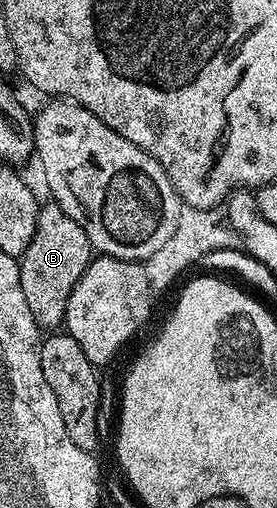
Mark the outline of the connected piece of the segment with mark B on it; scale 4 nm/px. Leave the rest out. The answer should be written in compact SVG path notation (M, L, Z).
M46 200L39 205L38 215L36 216L36 232L32 236L32 244L28 244L28 248L23 252L19 261L18 267L20 268L20 288L24 288L24 300L28 300L28 308L32 308L32 316L38 321L39 327L46 328L46 326L54 326L50 328L58 328L63 325L63 318L66 309L68 308L68 300L72 294L72 290L76 287L77 281L83 276L85 270L88 268L92 261L92 247L86 230L80 228L80 224L76 224L76 220L72 220L72 216L68 216L68 212L64 212L64 208L60 208L60 204L53 200Z

